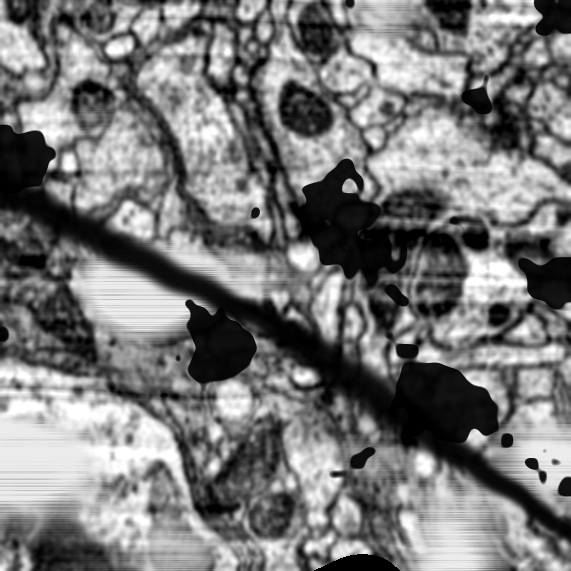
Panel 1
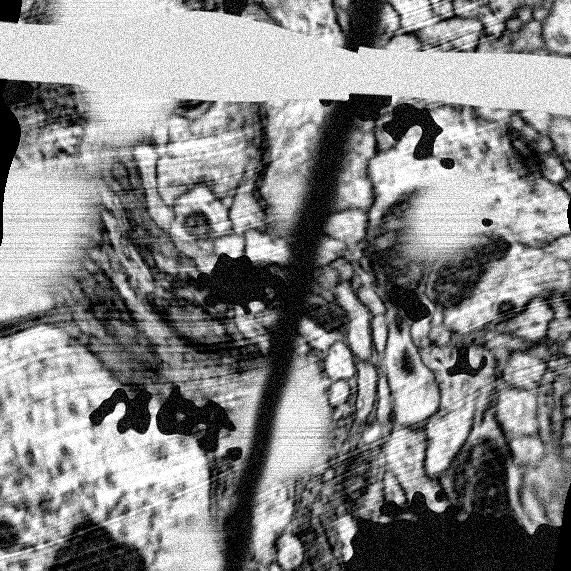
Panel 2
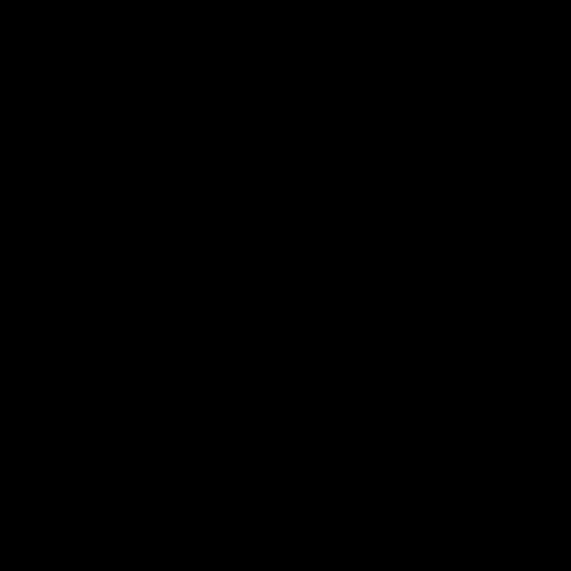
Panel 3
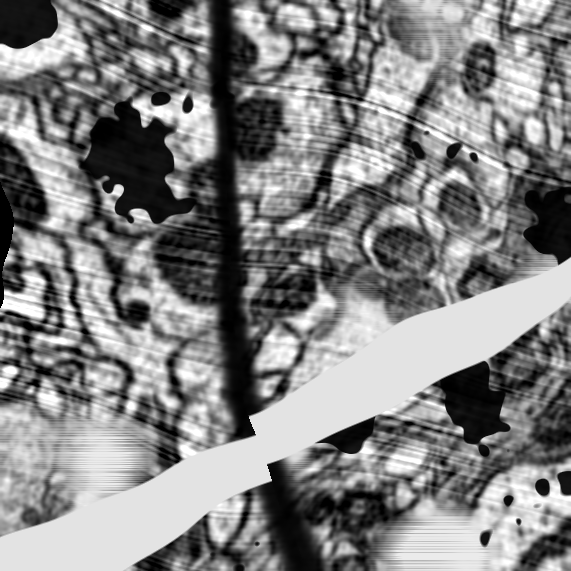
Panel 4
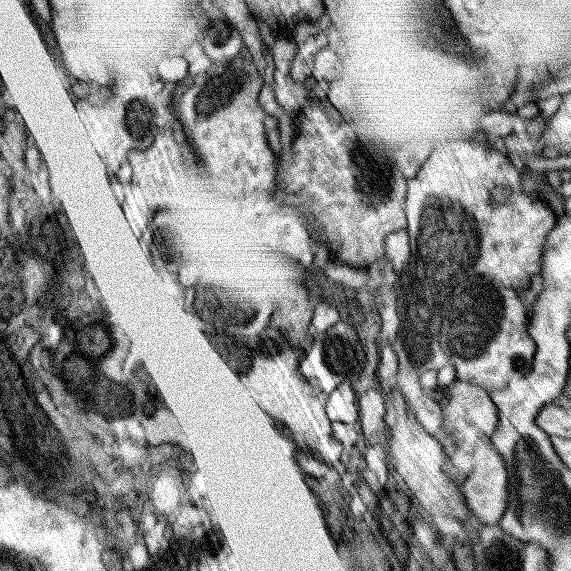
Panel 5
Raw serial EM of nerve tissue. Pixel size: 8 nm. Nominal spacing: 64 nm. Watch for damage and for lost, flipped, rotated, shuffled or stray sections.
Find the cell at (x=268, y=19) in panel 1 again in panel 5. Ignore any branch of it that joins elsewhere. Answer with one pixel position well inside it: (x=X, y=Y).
(x=326, y=68)

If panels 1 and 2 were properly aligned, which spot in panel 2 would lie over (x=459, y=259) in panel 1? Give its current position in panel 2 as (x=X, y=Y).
(x=476, y=265)

